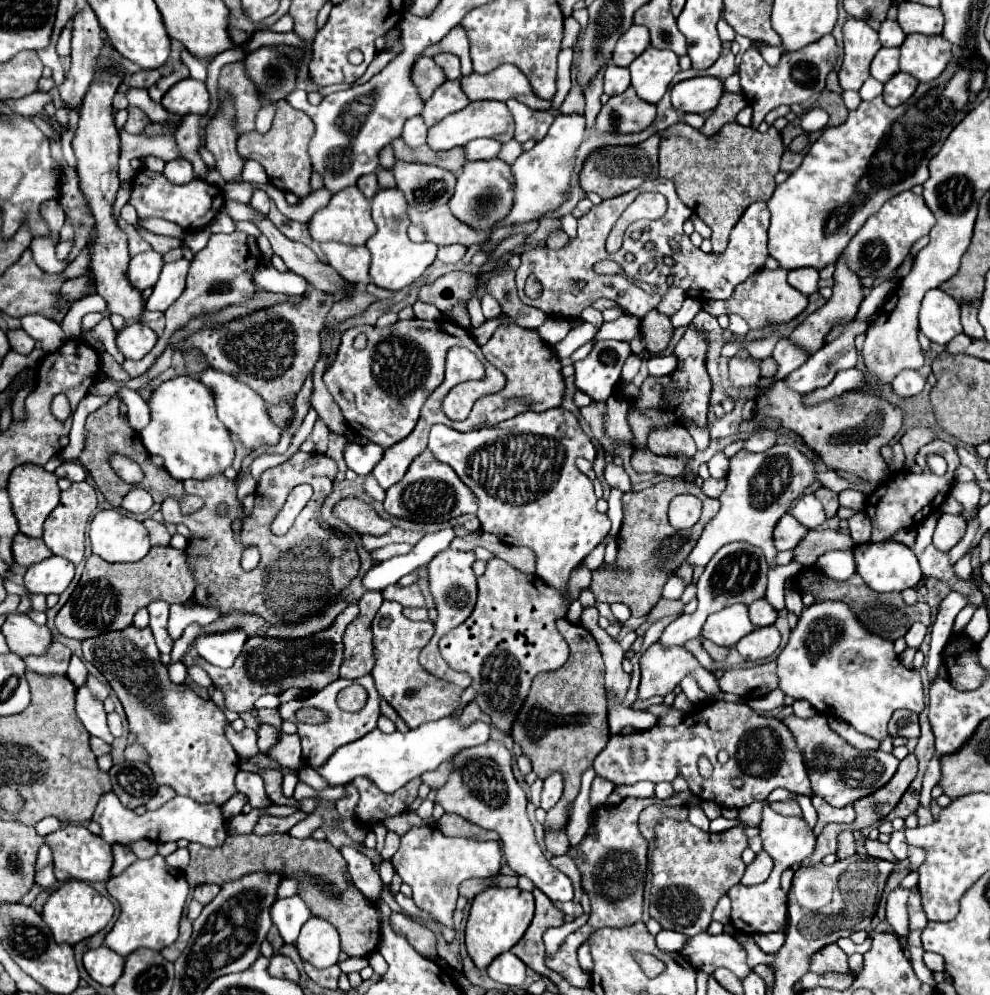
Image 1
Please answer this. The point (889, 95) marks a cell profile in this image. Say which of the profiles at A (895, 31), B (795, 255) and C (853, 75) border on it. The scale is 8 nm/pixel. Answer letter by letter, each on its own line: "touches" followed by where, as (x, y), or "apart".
A: apart
B: touches (903, 102)
C: apart

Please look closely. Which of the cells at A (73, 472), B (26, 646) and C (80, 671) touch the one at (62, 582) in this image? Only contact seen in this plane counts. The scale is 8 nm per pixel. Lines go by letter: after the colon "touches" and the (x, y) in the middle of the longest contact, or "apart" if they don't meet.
A: apart
B: apart
C: apart

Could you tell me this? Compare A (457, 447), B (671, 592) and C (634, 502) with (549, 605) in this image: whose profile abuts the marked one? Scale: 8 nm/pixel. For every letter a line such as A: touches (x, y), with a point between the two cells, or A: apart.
A: touches (554, 586)
B: apart
C: touches (591, 579)

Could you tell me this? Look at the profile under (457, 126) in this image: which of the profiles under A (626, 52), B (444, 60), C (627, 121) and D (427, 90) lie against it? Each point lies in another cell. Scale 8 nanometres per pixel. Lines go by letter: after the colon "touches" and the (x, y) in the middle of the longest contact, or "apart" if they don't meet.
A: apart
B: apart
C: apart
D: apart

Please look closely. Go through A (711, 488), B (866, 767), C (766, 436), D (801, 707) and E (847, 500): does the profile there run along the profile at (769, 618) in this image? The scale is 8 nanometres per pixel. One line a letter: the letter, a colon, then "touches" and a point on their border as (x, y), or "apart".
A: apart
B: apart
C: apart
D: apart
E: apart

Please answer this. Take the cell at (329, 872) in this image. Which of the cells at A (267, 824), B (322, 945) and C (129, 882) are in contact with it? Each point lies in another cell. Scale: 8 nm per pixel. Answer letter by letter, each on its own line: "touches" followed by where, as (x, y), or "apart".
A: touches (268, 834)
B: touches (332, 926)
C: touches (186, 879)

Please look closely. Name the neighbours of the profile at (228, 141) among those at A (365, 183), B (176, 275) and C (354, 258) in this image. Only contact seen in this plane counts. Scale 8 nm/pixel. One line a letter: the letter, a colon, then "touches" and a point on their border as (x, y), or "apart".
A: apart
B: apart
C: apart

